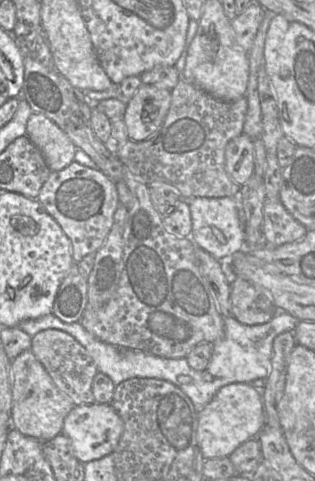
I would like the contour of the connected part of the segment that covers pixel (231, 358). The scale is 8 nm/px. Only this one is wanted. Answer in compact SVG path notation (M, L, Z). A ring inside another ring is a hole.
M278 311L270 321L259 325L245 325L233 316L224 317L224 337L211 344L211 359L203 371L192 369L186 358L162 358L105 343L91 335L80 322L65 323L52 313L37 319L24 320L18 327L31 337L46 329L58 329L70 334L92 357L98 372L107 375L115 386L132 378L168 381L189 397L198 414L222 387L232 383L251 383L257 379L266 379L271 369L274 338L286 331L293 332L299 322L299 319L284 311Z

